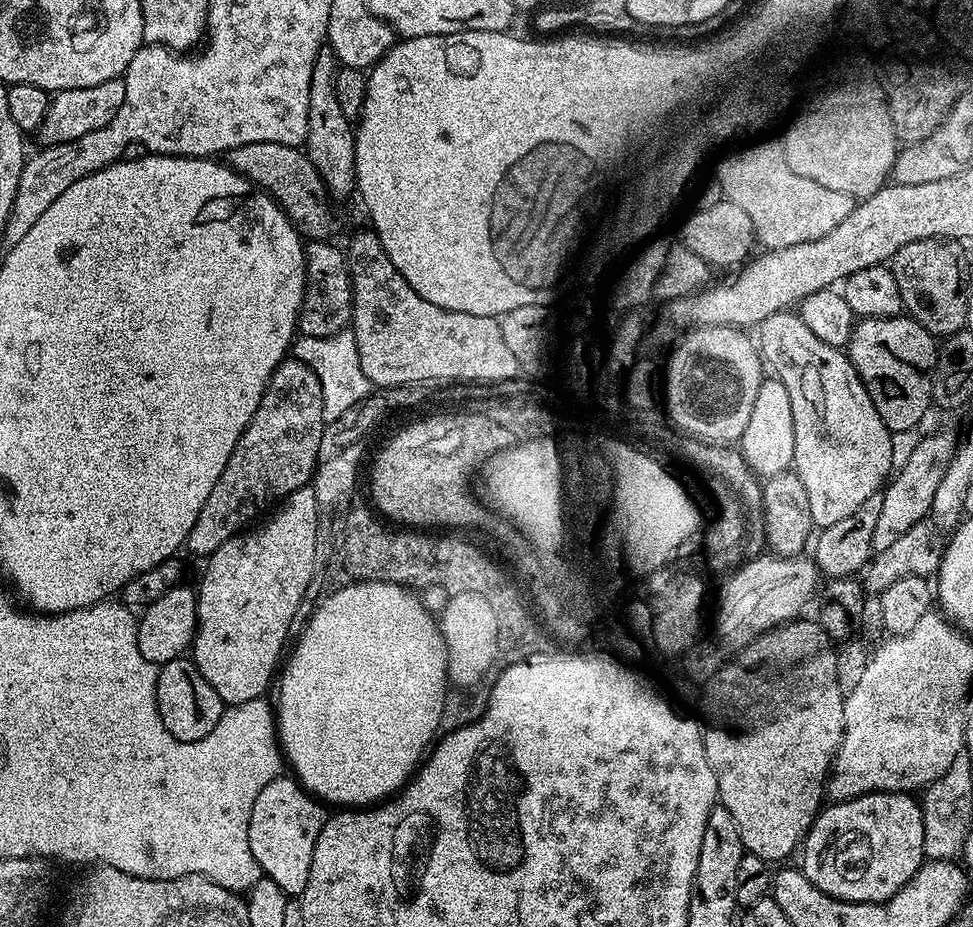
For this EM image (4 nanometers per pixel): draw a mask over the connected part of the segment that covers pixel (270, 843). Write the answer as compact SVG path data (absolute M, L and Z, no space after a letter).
M281 774L262 789L262 794L258 794L258 799L254 801L254 810L250 810L250 854L254 854L261 873L273 880L290 898L299 898L306 890L306 882L310 878L310 862L314 858L314 842L318 842L318 834L326 819L323 807L325 805L305 791L291 775Z

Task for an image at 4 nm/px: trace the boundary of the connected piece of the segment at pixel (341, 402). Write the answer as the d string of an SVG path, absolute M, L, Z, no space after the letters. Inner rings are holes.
M351 330L322 337L297 335L290 352L295 359L301 360L307 368L314 370L318 386L322 386L322 414L325 421L338 418L343 411L356 402L361 402L374 391L374 386L368 381L366 374L362 374Z

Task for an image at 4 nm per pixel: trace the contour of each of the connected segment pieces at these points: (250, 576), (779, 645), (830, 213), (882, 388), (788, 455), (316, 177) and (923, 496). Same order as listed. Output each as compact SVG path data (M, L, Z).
M301 488L294 490L284 497L275 509L277 512L265 524L257 523L252 526L257 528L249 527L232 536L207 557L205 564L208 565L204 568L200 588L195 589L196 635L192 637L190 659L198 666L202 678L206 678L210 686L214 686L218 698L222 698L225 705L261 699L268 683L271 680L273 683L277 675L278 665L281 663L280 651L284 648L288 627L304 600L304 591L308 592L310 588L306 582L306 573L311 567L313 535L310 501L310 492L303 492Z
M797 618L772 627L729 659L728 663L716 673L711 681L713 690L728 699L728 712L710 713L708 724L706 720L703 725L706 758L710 762L710 770L714 770L714 778L718 782L719 807L730 810L730 818L734 818L734 826L738 826L738 834L744 843L745 853L769 862L786 859L796 847L797 851L805 843L808 833L812 831L822 811L820 803L826 800L826 785L836 763L840 743L844 738L844 698L846 693L840 688L838 662L836 661L837 649L834 647L832 637L824 631L820 623L815 619L804 619Z
M760 140L757 144L748 144L745 148L736 148L728 152L716 164L714 179L724 192L724 199L734 202L754 222L754 230L759 243L768 249L798 246L804 242L814 242L832 230L844 218L852 213L854 201L850 194L838 194L838 190L826 190L826 186L818 186L810 178L802 178L790 170L786 162L783 143L776 140Z
M908 314L890 318L869 316L861 319L853 327L852 334L848 337L846 351L874 402L874 410L878 410L882 422L886 422L888 431L894 433L917 427L920 424L919 420L927 414L928 406L933 403L932 386L938 355L937 337L928 333Z
M766 378L761 382L758 398L754 398L754 411L740 436L738 449L760 478L782 474L793 467L794 414L790 414L790 394L780 380Z
M250 142L246 146L228 149L226 163L239 176L245 176L247 180L263 188L305 237L314 240L328 240L331 237L331 232L336 228L336 216L328 209L330 203L328 190L318 172L314 170L310 158L299 147L282 146L278 142Z
M948 432L921 435L920 441L909 451L906 464L895 469L882 492L882 510L878 513L878 523L874 526L872 539L873 553L888 549L896 539L906 534L906 530L910 530L910 526L931 513L934 490L938 490L938 482L942 482L942 474L956 452L957 443L957 437L952 437Z

